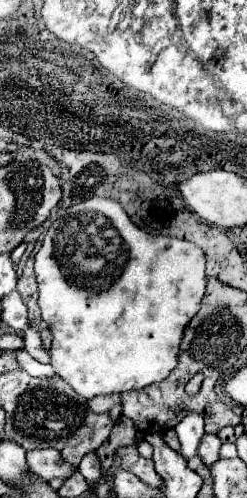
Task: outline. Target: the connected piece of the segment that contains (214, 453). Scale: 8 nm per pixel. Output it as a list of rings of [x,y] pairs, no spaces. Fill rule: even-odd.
[[[204,435],[202,437],[200,447],[198,447],[198,457],[204,461],[204,465],[212,465],[220,457],[218,455],[220,445],[222,445],[222,441],[216,435]]]

